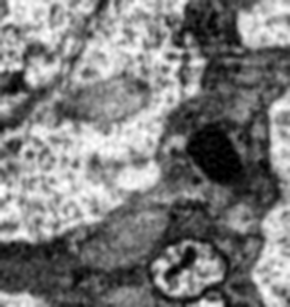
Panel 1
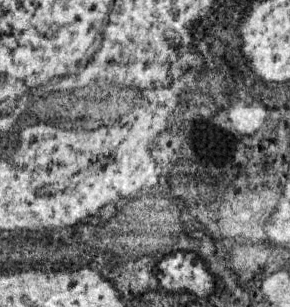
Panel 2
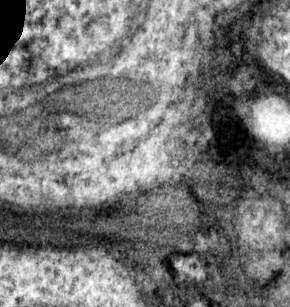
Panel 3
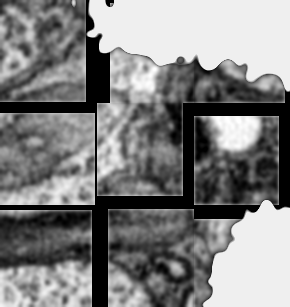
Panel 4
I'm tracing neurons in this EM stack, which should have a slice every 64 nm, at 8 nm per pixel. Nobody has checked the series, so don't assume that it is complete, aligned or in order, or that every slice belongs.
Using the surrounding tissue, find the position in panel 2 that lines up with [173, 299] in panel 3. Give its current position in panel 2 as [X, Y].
[161, 301]

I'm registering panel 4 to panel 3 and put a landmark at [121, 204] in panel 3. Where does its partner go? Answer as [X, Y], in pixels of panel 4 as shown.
[112, 215]

